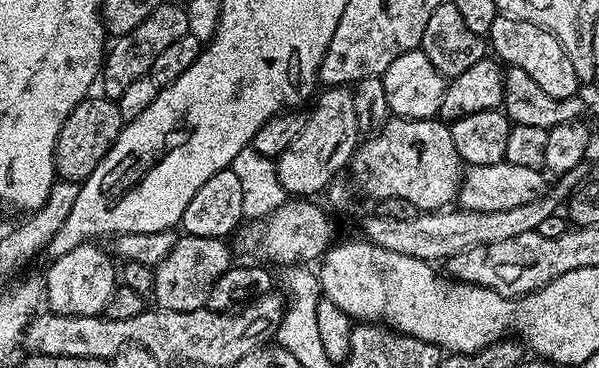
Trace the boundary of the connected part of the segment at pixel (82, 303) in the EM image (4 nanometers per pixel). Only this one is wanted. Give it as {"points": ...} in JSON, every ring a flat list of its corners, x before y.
{"points":[[84,242,54,259,45,272,45,296,54,313,67,316,96,316,104,313,107,302,118,287,117,272,113,269,110,253,96,248,96,243]]}

